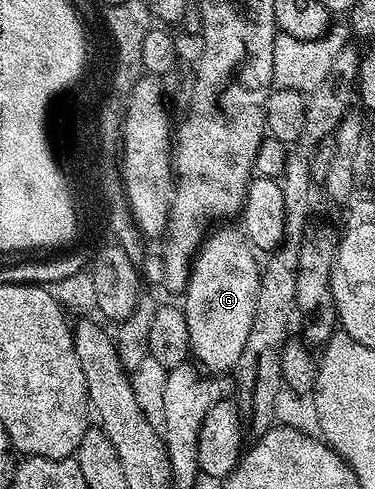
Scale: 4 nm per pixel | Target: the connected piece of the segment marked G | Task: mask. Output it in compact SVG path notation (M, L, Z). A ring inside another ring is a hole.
M222 225L205 236L199 250L193 256L192 269L189 271L188 283L182 293L184 303L182 310L190 331L191 345L189 350L197 364L207 372L222 375L231 372L242 355L242 348L250 335L253 324L254 309L257 307L260 292L260 277L262 269L258 263L257 254L241 228Z

